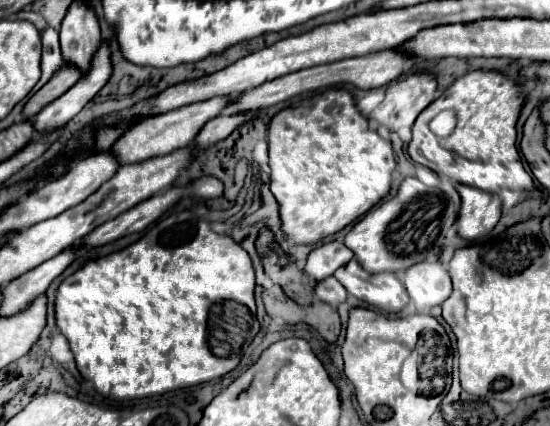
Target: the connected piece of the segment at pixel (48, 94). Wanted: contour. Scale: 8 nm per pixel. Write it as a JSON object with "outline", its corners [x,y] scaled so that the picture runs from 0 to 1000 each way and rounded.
{"outline":[[[113,157],[73,214],[65,214],[55,228],[55,237],[44,246],[40,275],[44,279],[65,275],[76,261],[76,251],[84,251],[87,242],[95,242],[109,223],[116,223],[138,190],[142,190],[142,167],[127,167],[124,157]]]}

